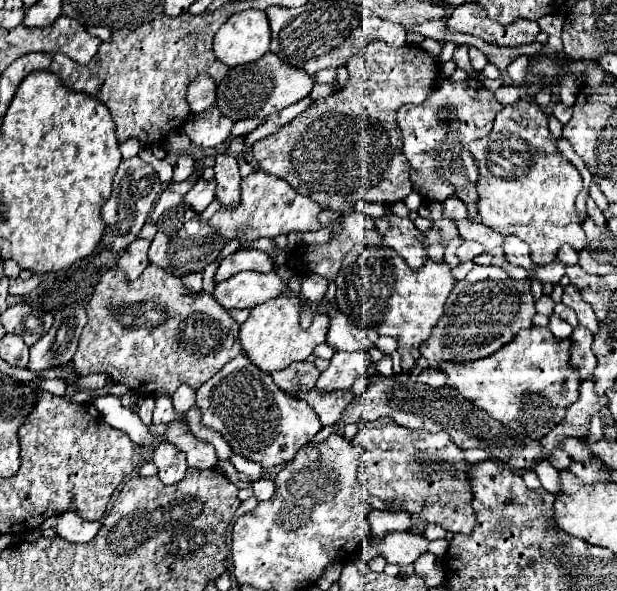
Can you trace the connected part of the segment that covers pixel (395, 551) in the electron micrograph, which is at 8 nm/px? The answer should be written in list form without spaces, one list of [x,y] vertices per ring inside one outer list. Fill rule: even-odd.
[[[390,532],[384,540],[368,538],[359,544],[355,560],[368,562],[370,558],[382,555],[386,562],[408,566],[414,564],[422,554],[428,554],[428,540],[412,532]]]

